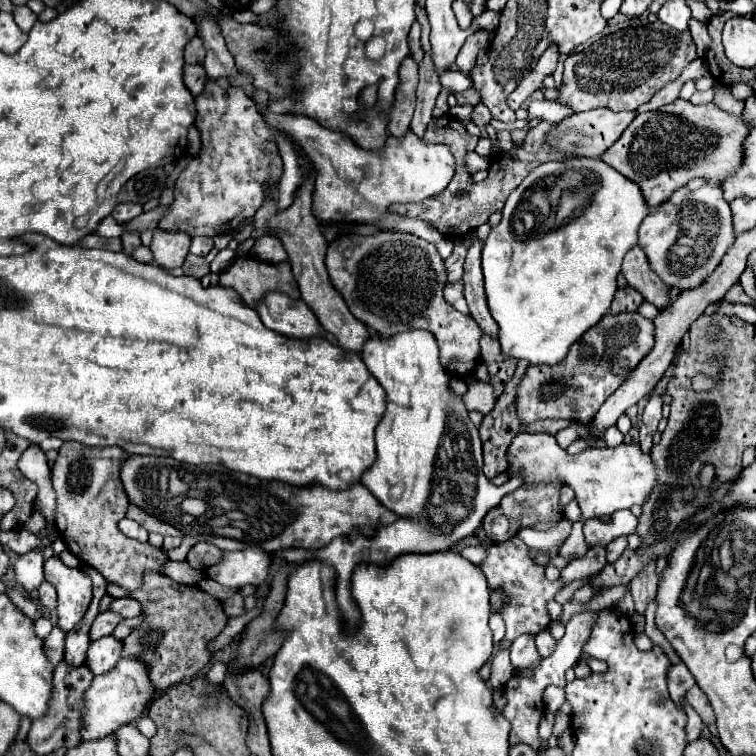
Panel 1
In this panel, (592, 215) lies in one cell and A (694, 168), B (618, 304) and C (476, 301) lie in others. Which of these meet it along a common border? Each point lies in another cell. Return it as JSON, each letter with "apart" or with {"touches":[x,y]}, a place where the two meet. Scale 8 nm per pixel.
{"A":{"touches":[628,179]},"B":{"touches":[612,300]},"C":{"touches":[484,293]}}

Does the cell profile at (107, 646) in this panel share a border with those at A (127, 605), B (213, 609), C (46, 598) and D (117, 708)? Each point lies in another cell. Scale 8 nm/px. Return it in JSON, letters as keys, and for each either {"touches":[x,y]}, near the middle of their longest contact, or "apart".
{"A":"apart","B":{"touches":[121,649]},"C":"apart","D":{"touches":[110,670]}}

